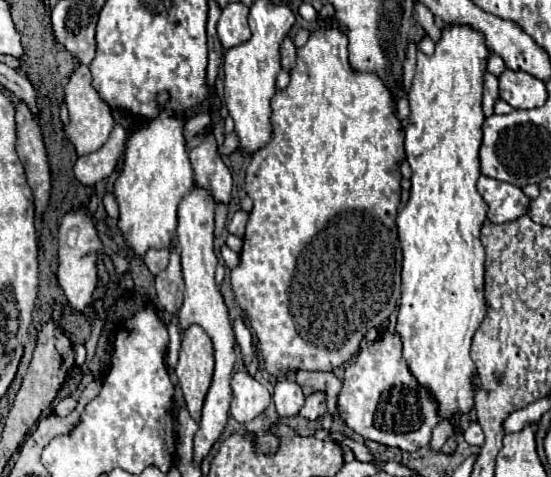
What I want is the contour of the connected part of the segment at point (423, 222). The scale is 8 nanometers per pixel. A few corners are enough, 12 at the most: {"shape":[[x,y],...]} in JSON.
{"shape":[[489,48],[417,56],[395,330],[441,418],[473,408]]}

